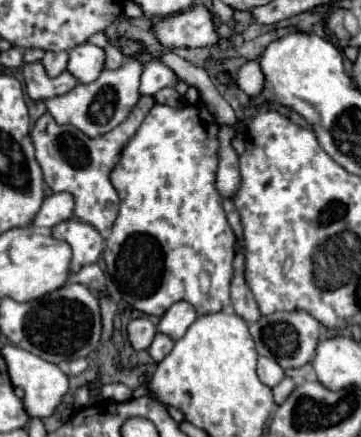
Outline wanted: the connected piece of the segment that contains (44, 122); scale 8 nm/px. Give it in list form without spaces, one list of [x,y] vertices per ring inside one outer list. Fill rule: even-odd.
[[[141,97],[139,103],[133,107],[129,119],[125,119],[113,131],[99,137],[87,137],[73,125],[57,125],[53,117],[49,117],[49,113],[41,115],[31,131],[37,161],[41,163],[45,175],[45,183],[55,193],[59,191],[71,193],[75,197],[75,215],[99,231],[111,229],[119,213],[119,197],[113,183],[109,181],[109,173],[119,159],[119,151],[135,135],[135,131],[139,129],[139,125],[143,123],[145,115],[153,105],[155,105],[153,97]]]

